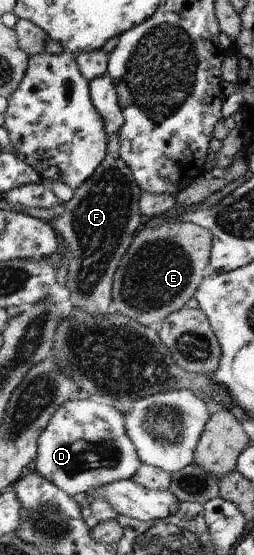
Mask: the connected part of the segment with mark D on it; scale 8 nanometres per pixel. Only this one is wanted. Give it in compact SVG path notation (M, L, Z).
M81 396L77 399L70 398L49 419L48 426L37 439L37 457L32 470L57 484L68 495L76 495L76 493L93 494L112 482L131 479L137 473L138 467L140 459L136 443L128 434L128 429L124 429L124 415L120 410L114 409L114 406L106 400Z

